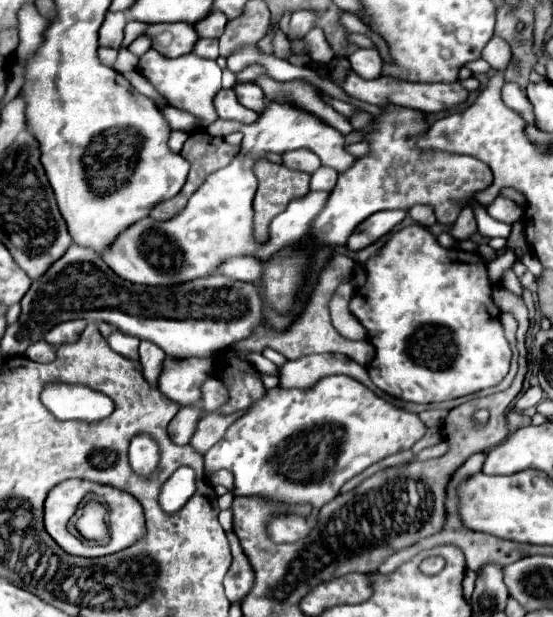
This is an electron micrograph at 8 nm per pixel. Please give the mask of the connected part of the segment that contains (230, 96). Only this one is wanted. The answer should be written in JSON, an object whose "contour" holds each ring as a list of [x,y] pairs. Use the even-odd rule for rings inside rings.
{"contour":[[[219,92],[217,100],[213,100],[213,104],[215,102],[217,102],[219,118],[237,120],[237,122],[243,122],[243,124],[253,124],[258,119],[256,112],[252,112],[249,108],[245,108],[237,102],[235,92]]]}

